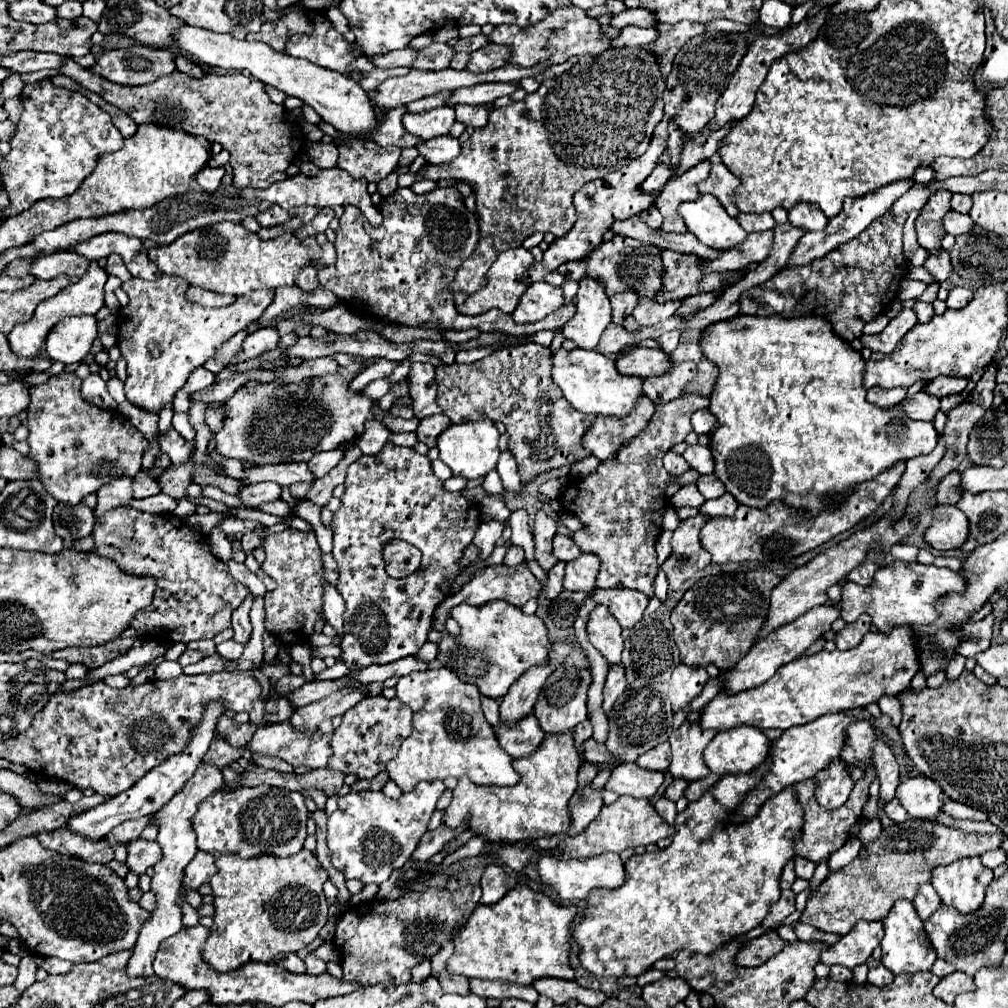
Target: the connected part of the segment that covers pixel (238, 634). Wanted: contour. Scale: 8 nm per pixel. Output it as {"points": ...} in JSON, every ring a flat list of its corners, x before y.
{"points":[[253,594,245,598,245,602,233,612,231,628,233,628,233,640,239,644,247,644,251,638,251,622,249,622,249,610,253,606]]}

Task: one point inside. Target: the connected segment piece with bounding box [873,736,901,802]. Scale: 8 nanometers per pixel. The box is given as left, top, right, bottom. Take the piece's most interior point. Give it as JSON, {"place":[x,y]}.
{"place":[883,760]}

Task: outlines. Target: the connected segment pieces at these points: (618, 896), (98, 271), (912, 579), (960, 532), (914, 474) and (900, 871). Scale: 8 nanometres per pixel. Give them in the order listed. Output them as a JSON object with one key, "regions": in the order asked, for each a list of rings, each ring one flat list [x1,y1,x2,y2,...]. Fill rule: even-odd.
{"regions":[[[763,766,751,774,723,776,705,798,691,802,685,812,677,814,675,836,669,848,653,854,633,854,625,862,625,884,615,890,591,890,583,920,575,926,573,938,579,944,579,962,595,976,639,976,657,960,671,958,679,950,711,954,735,936,747,934,767,916,769,906,777,902,783,866,795,858,793,842,803,826,803,810,789,788,767,800,751,822,725,824,725,818,741,804,743,796,753,790,763,776]],[[91,262,89,270,83,274,83,278,79,278,79,282,75,284,69,284,63,292,59,292,55,298,49,298,49,300,43,300,33,318,25,324,17,324,13,328,13,332,7,336,9,338,9,344,11,344,11,350,13,354,17,354,19,358,35,358,37,352,41,350,41,344,43,340,47,338,49,330,65,316,81,316,81,314,97,314,103,306,105,306,105,286,107,282,107,272,97,264,97,262]],[[893,562,875,572,875,580,869,586,859,586,855,582,845,582,841,588,841,618,845,622,855,622,861,614,869,614,879,632,889,632,899,624,929,624,937,620,935,600,947,592,963,592,965,580,961,574,949,568,923,566,915,562,913,566,905,562]],[[941,506,933,508,931,526,925,530,925,542,937,550,957,550,969,536,969,520,957,506]],[[939,438,939,444,935,446,935,450,933,450,931,454,917,456,917,458,913,458,913,460,907,462,907,470,905,470,903,478,899,480,899,484,895,486,895,494,893,494,895,500,893,500,891,510,887,512,889,518,901,518,909,494,911,494,923,480,927,480,929,472,931,472,931,470,935,468,935,464,943,458,943,452,945,452,945,440]],[[905,820,901,824,891,824,881,830,881,836,873,842,863,844,867,860,855,858,851,864,829,876,819,884,817,890,811,890,807,908,801,914,799,922,811,924,821,932,847,934,857,920,883,920,893,902,899,898,911,900,919,884,929,882,931,870,939,864,951,864,965,856,981,856,987,850,999,848,1003,832,995,834,965,834,961,830,951,830,947,826,927,822,927,820]]]}

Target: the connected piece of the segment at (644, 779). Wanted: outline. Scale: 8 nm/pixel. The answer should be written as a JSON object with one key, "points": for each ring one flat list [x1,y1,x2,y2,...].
{"points":[[633,762,621,764,611,772,611,778,605,784,605,790,615,794,627,794,633,798,651,798,657,794,659,786,663,784,661,772,645,770]]}

